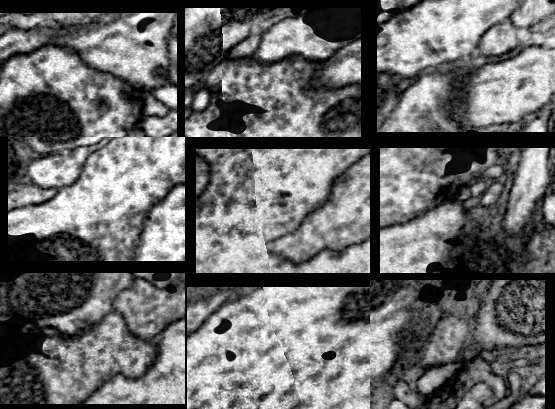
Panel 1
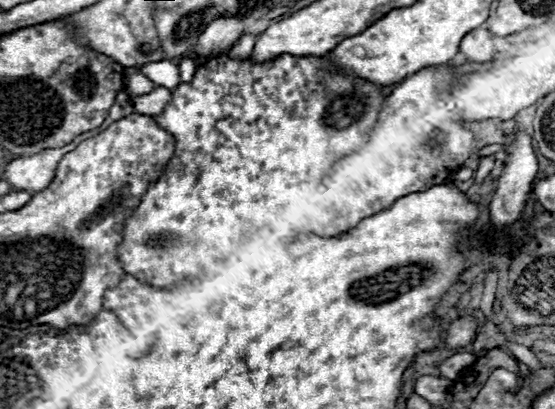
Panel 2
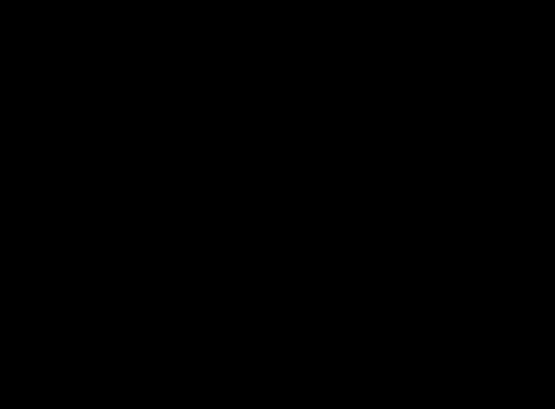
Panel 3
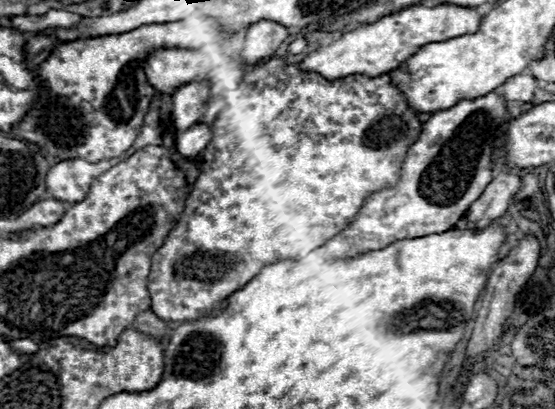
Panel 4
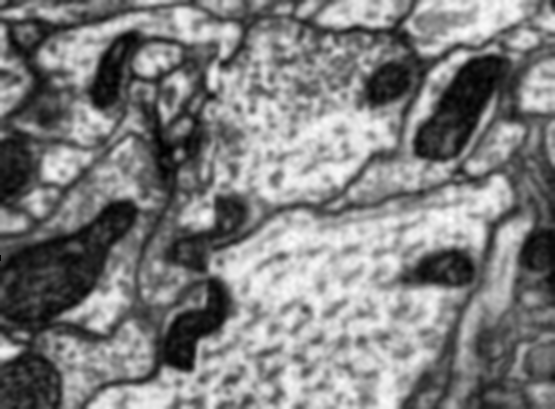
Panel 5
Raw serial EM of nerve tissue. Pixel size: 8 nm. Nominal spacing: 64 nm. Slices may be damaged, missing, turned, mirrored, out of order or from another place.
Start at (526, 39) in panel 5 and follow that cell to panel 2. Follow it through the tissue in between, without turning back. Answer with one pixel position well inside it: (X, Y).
(478, 46)

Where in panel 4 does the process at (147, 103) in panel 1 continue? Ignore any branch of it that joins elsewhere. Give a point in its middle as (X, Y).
(187, 106)

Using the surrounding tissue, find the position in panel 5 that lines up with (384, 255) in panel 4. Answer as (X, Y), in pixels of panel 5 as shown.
(385, 213)

